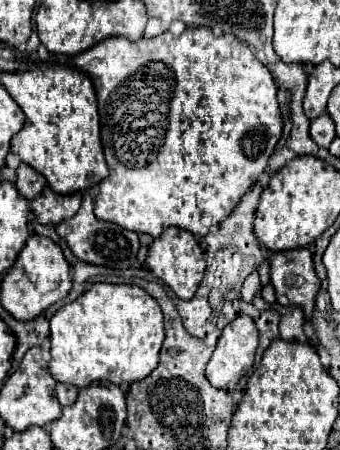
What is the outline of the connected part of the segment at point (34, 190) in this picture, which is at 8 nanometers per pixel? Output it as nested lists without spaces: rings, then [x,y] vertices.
[[[20,164],[18,166],[18,180],[16,180],[16,188],[18,192],[28,198],[34,200],[46,186],[46,178],[42,174],[38,174],[36,170],[32,170],[28,164]]]

